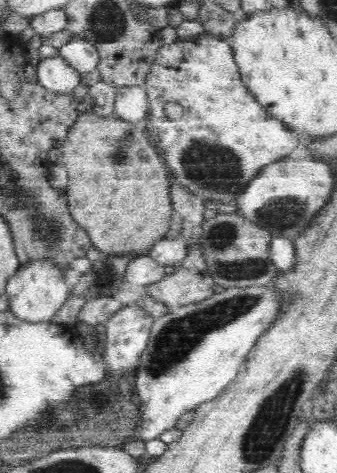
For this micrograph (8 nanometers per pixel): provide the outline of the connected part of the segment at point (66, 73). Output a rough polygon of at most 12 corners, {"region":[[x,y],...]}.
{"region":[[60,53],[41,57],[38,84],[72,94],[82,79]]}

